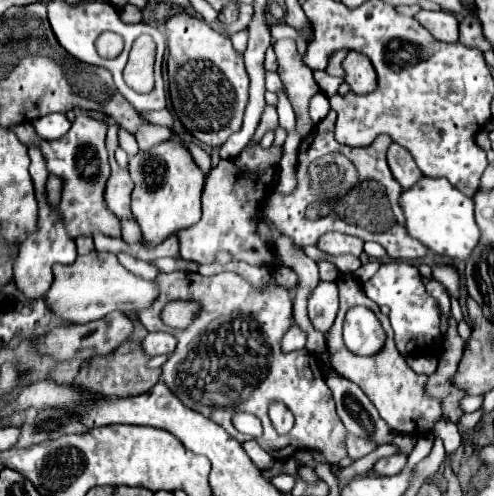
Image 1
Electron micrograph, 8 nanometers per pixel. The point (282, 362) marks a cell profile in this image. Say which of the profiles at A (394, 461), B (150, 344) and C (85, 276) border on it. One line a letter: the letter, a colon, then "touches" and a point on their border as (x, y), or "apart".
A: apart
B: touches (172, 334)
C: touches (154, 301)

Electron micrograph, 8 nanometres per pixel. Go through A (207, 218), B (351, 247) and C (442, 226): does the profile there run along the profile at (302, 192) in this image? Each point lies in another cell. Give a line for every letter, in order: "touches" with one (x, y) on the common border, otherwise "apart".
A: touches (264, 200)
B: touches (341, 233)
C: touches (406, 227)

